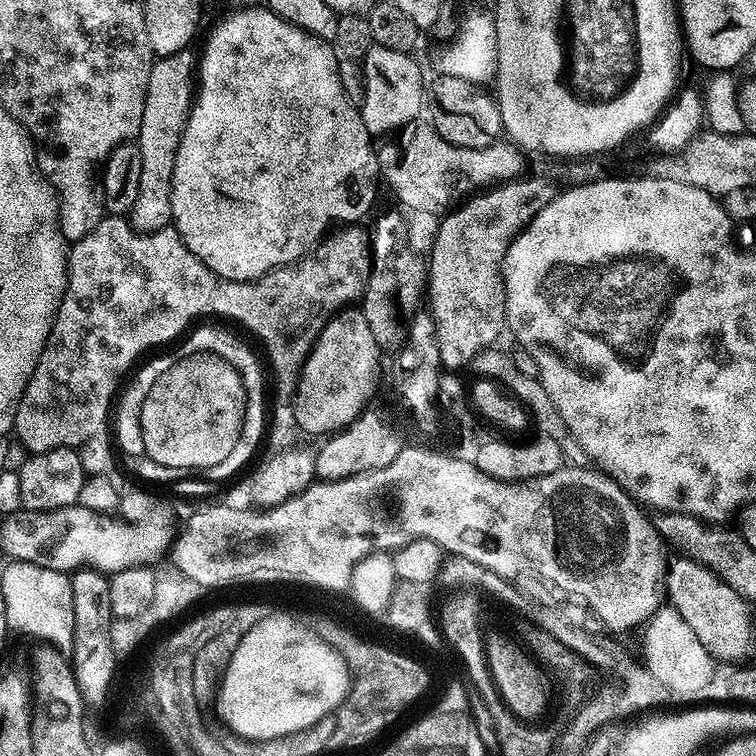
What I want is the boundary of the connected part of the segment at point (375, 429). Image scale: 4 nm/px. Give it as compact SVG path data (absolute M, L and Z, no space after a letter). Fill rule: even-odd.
M366 410L342 431L329 435L316 452L316 475L320 480L345 480L354 474L390 466L406 446L400 432L380 412Z

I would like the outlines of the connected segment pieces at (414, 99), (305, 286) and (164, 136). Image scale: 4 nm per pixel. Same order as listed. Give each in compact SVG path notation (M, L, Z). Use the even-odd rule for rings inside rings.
M373 44L372 49L364 55L364 77L366 78L366 98L359 105L360 116L364 119L366 130L373 137L380 138L383 132L395 133L404 125L417 119L420 107L426 100L426 84L424 76L416 65L415 55L386 50L386 46Z
M346 226L335 232L338 233L334 236L325 235L299 263L276 268L256 280L220 280L214 290L214 298L210 298L213 313L217 312L218 315L233 320L228 321L233 325L241 324L242 327L249 328L264 343L264 348L268 351L267 363L270 365L271 379L272 376L276 379L276 392L284 400L291 401L295 397L300 370L312 347L316 345L320 332L335 313L363 297L368 274L372 271L370 240L365 229L363 232L360 226Z
M191 49L157 57L147 83L146 106L136 143L142 154L142 182L134 209L134 224L141 232L156 232L172 224L172 183L181 137L188 125L188 115L196 92L196 64Z

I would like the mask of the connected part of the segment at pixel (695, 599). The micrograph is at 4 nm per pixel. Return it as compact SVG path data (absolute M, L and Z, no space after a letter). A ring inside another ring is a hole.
M691 558L676 560L666 568L666 592L672 595L671 607L686 620L697 635L701 649L720 662L738 662L752 644L750 604L705 564Z

